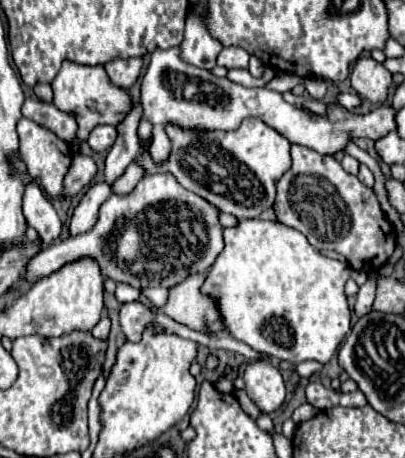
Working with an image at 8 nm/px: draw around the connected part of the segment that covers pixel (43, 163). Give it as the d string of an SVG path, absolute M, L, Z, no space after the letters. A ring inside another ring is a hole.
M21 119L17 123L17 135L19 135L19 153L21 159L27 167L27 173L37 179L41 183L41 187L45 189L45 193L53 199L63 199L63 177L71 165L71 147L61 141L55 133L51 133L49 129L37 125L31 119Z

